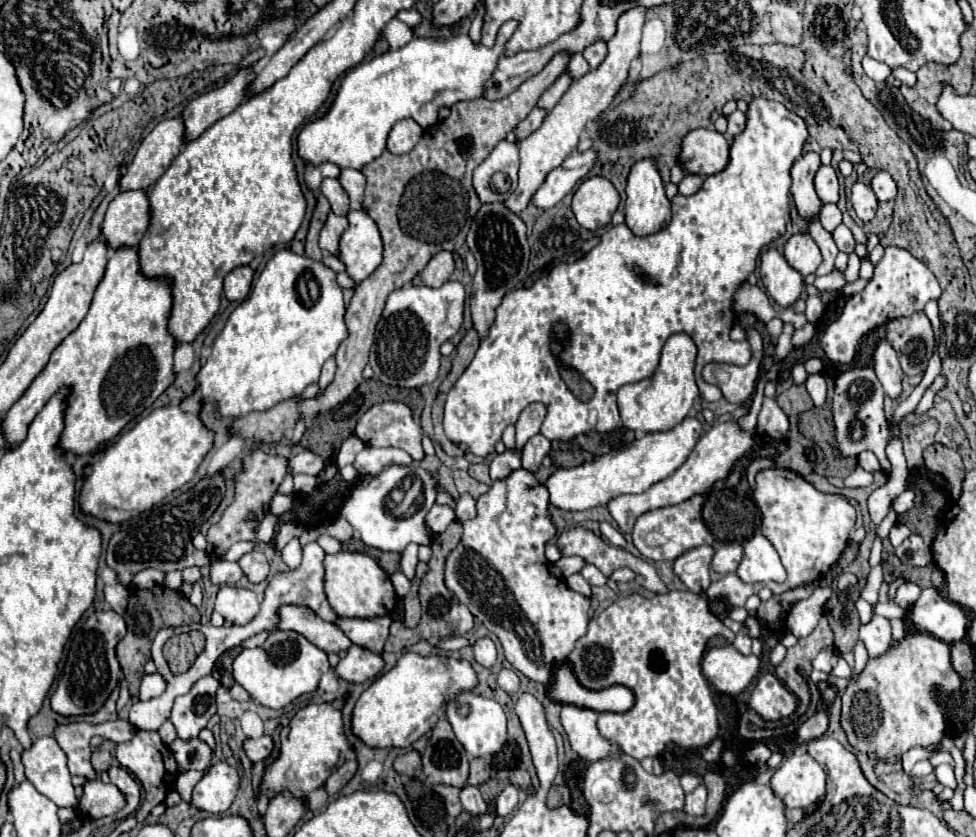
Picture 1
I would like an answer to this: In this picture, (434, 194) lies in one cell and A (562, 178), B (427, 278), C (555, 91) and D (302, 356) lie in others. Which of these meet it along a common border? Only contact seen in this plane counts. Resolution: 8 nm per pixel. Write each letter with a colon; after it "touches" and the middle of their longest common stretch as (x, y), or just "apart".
A: apart
B: touches (430, 260)
C: touches (550, 85)
D: touches (268, 409)

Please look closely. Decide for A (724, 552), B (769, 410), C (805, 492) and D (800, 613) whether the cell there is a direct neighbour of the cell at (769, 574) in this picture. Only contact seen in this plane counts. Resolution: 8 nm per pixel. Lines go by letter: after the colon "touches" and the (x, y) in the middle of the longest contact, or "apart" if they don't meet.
A: touches (741, 558)
B: apart
C: touches (779, 557)
D: apart

